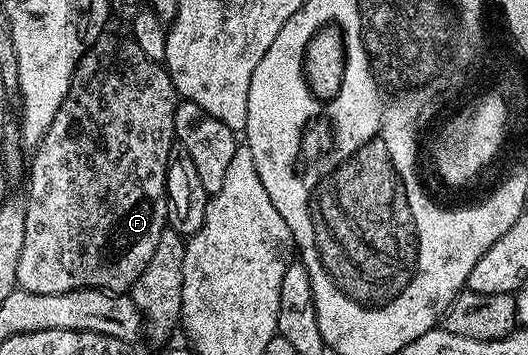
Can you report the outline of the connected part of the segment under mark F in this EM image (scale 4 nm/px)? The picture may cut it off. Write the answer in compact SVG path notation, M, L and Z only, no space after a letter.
M103 33L91 47L86 48L86 52L82 54L82 59L76 65L74 76L72 77L72 85L68 89L68 93L64 97L64 101L60 105L60 109L56 109L56 117L52 120L52 125L48 125L48 133L44 133L44 137L38 142L38 146L33 148L32 158L28 163L28 178L30 184L26 187L26 195L24 194L24 202L26 205L26 216L24 217L24 249L20 249L20 265L16 265L16 277L18 278L18 287L28 293L68 293L72 289L84 289L91 287L92 289L100 289L101 291L112 291L115 293L129 292L130 286L136 281L136 277L140 277L140 273L144 273L144 265L148 265L148 261L152 261L152 253L156 253L156 241L160 241L160 233L167 227L166 221L166 165L170 159L170 149L175 146L174 138L174 114L180 102L178 91L172 85L170 73L166 70L162 63L156 63L144 57L144 53L140 50L140 45L136 45L133 38L126 37L121 39L118 35L110 35L111 33Z

